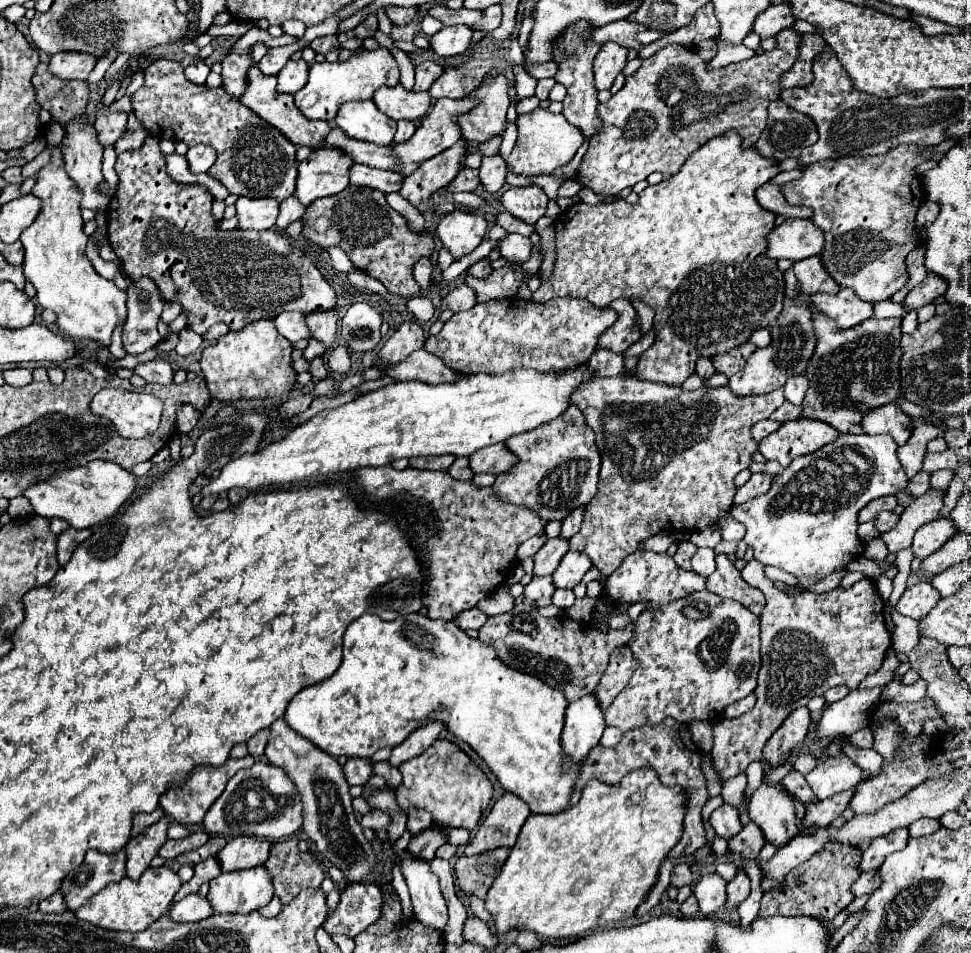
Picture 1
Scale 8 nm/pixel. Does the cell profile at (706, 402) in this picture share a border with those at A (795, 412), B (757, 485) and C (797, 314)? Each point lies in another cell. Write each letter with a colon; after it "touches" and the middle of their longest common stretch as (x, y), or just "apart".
A: touches (776, 408)
B: touches (734, 495)
C: touches (751, 394)

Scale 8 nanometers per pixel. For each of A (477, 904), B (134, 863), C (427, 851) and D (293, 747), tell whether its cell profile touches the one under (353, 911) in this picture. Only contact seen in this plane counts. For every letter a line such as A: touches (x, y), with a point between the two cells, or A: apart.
A: apart
B: apart
C: apart
D: touches (352, 883)

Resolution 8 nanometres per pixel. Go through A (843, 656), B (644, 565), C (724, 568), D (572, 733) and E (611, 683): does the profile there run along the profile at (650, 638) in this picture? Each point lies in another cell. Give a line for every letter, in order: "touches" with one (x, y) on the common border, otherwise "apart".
A: touches (760, 654)
B: touches (675, 600)
C: touches (733, 600)
D: touches (604, 718)
E: touches (629, 679)

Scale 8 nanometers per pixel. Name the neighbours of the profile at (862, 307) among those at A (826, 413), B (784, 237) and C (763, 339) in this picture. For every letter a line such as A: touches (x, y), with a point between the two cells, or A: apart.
A: touches (833, 319)
B: apart
C: apart

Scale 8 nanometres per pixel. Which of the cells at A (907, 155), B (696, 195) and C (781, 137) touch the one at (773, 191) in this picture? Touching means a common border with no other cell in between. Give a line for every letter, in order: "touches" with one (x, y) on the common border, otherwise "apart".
A: touches (795, 205)
B: touches (759, 203)
C: apart

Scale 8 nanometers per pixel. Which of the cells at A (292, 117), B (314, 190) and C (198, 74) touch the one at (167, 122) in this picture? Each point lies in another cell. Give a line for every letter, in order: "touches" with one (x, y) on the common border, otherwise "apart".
A: touches (267, 122)
B: touches (295, 179)
C: touches (190, 80)

